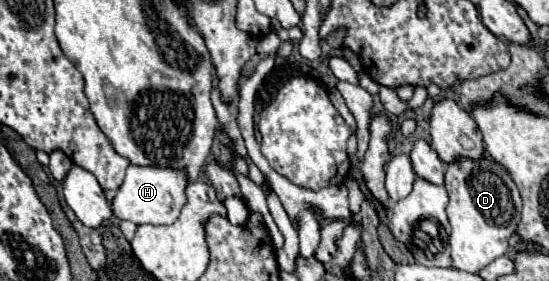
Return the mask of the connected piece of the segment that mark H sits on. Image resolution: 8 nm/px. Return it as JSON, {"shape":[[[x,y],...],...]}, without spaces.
{"shape":[[[130,165],[124,177],[124,183],[118,187],[118,193],[112,201],[112,211],[118,219],[132,221],[134,225],[170,225],[178,219],[180,209],[186,203],[186,173],[178,169],[162,167],[138,167]]]}

